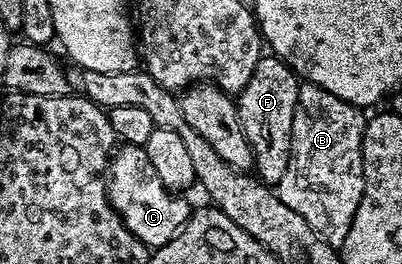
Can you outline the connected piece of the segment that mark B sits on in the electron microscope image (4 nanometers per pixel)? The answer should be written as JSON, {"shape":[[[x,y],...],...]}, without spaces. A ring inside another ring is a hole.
{"shape":[[[304,82],[293,114],[289,166],[278,185],[286,208],[294,208],[324,242],[343,246],[364,191],[362,136],[366,114],[359,106],[338,100],[314,82]]]}

